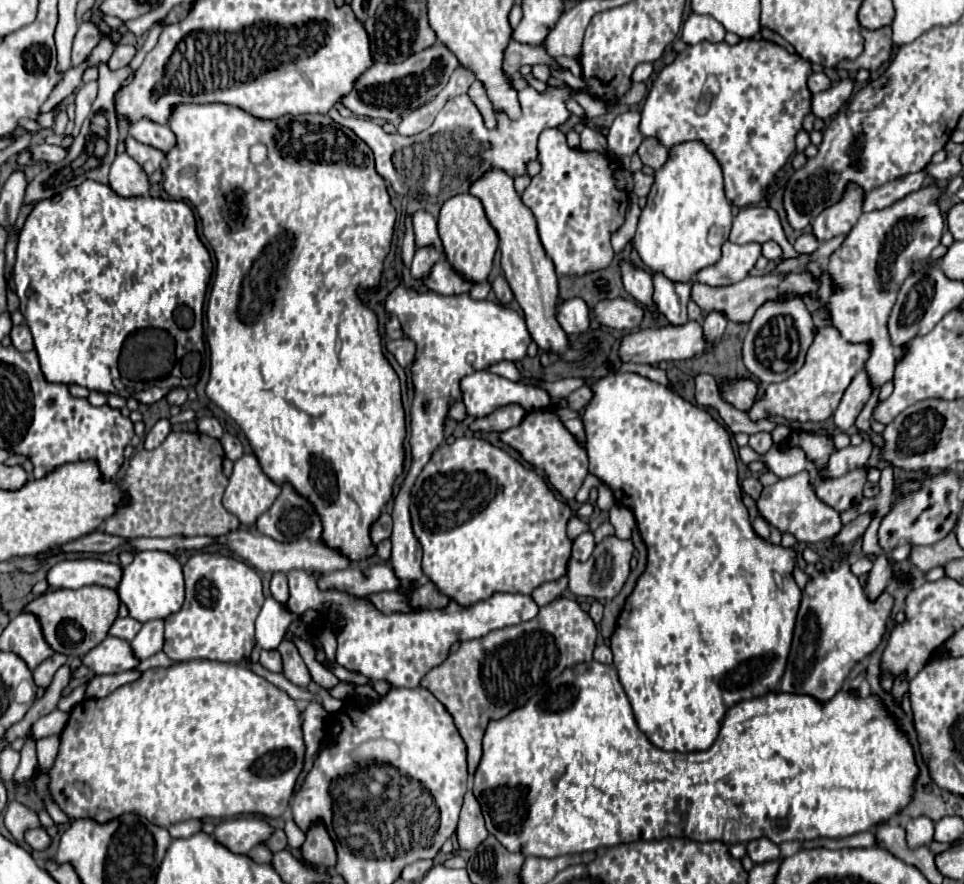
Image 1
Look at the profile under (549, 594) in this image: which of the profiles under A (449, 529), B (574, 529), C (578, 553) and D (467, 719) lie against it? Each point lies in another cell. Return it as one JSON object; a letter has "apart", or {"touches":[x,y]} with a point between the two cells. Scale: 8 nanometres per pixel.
{"A":{"touches":[547,582]},"B":"apart","C":"apart","D":{"touches":[550,602]}}

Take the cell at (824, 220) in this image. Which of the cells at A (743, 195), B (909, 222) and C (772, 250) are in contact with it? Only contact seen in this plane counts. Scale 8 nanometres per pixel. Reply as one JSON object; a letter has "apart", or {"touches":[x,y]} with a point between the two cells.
{"A":"apart","B":{"touches":[855,223]},"C":"apart"}

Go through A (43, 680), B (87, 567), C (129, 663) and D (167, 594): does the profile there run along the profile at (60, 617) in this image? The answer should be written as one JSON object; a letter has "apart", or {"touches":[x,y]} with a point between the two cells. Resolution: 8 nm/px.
{"A":{"touches":[62,653]},"B":{"touches":[84,586]},"C":{"touches":[94,646]},"D":{"touches":[117,595]}}

